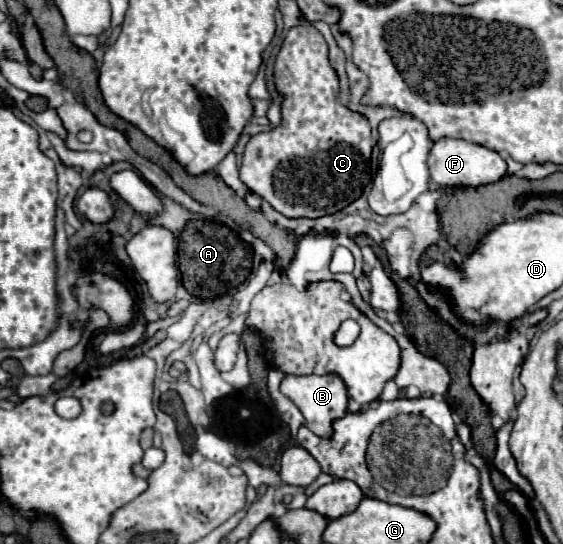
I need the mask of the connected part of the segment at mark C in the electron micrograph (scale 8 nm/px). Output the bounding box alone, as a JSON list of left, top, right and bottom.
[240,25,370,219]

